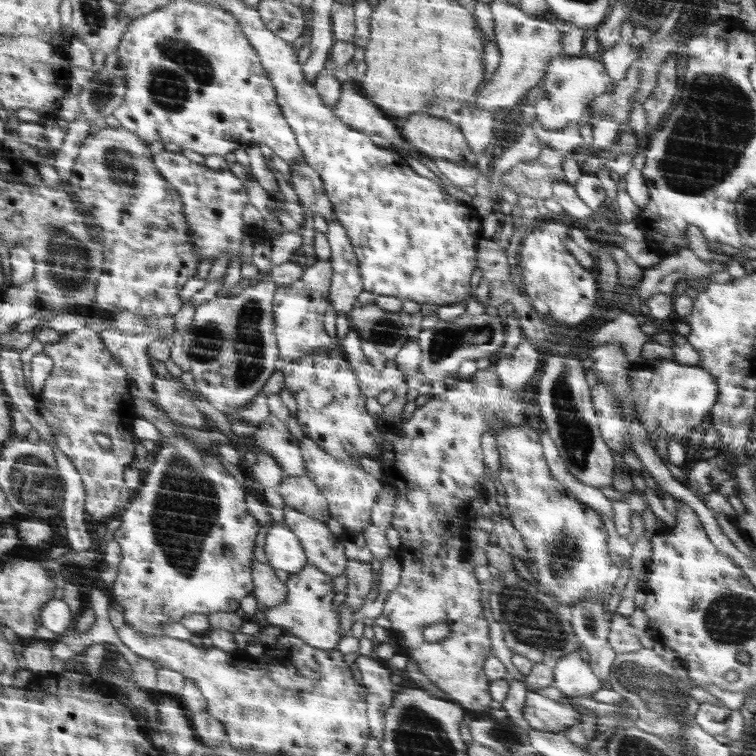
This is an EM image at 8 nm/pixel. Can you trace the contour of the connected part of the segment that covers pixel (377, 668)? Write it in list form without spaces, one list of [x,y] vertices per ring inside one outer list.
[[[360,655],[355,662],[360,670],[360,680],[367,688],[367,716],[372,735],[378,742],[384,736],[385,714],[391,707],[394,684],[391,681],[393,670],[377,658]]]

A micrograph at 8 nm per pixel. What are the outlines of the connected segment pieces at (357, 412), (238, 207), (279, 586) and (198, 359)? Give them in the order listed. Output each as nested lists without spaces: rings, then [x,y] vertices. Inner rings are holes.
[[[323,348],[322,351],[316,352],[315,355],[306,356],[306,358],[298,359],[297,361],[290,361],[289,363],[286,363],[284,365],[284,368],[282,368],[281,370],[282,370],[283,375],[285,376],[284,388],[287,390],[287,392],[290,392],[290,394],[295,396],[298,410],[294,414],[294,416],[298,419],[298,423],[300,423],[300,428],[302,429],[302,432],[304,433],[304,437],[312,438],[312,441],[316,441],[316,444],[320,444],[323,446],[324,451],[326,451],[326,453],[332,455],[332,457],[336,457],[336,459],[338,460],[361,459],[362,456],[372,457],[372,459],[380,462],[380,466],[382,467],[382,470],[386,472],[386,474],[384,475],[384,479],[386,480],[385,484],[389,485],[393,489],[393,492],[395,492],[395,507],[393,508],[392,527],[398,530],[398,533],[400,533],[401,542],[400,542],[400,548],[398,550],[398,553],[399,553],[398,558],[399,558],[400,564],[402,565],[401,577],[400,577],[399,583],[396,585],[396,588],[394,588],[394,590],[392,590],[392,592],[390,592],[390,594],[386,597],[386,602],[384,603],[384,606],[383,606],[383,613],[388,617],[388,620],[391,622],[390,631],[392,632],[392,636],[396,636],[397,638],[402,638],[402,640],[404,640],[404,646],[406,646],[407,648],[406,654],[410,656],[409,660],[414,660],[414,662],[418,664],[418,668],[420,669],[420,672],[424,673],[424,676],[430,682],[433,682],[436,686],[438,686],[438,688],[440,688],[440,690],[442,690],[442,692],[445,692],[446,694],[448,694],[448,696],[450,696],[450,698],[452,698],[454,702],[460,705],[463,705],[464,708],[468,708],[470,712],[474,713],[475,710],[478,710],[478,715],[482,715],[482,710],[490,710],[490,708],[488,708],[488,704],[492,702],[492,698],[490,698],[490,694],[486,692],[486,690],[488,690],[488,680],[486,680],[486,676],[484,676],[484,670],[482,670],[482,666],[484,666],[484,660],[486,660],[486,658],[488,658],[488,654],[490,654],[490,642],[488,642],[488,623],[487,623],[487,620],[485,619],[484,609],[480,600],[480,586],[478,586],[478,580],[474,578],[474,568],[472,568],[472,566],[470,566],[470,564],[466,562],[466,556],[468,556],[468,550],[464,548],[464,546],[466,546],[466,538],[464,538],[464,532],[460,532],[460,530],[464,530],[464,526],[468,524],[468,517],[466,517],[465,515],[459,515],[459,514],[461,514],[461,512],[464,511],[463,506],[465,506],[465,504],[472,502],[474,498],[480,498],[481,496],[485,497],[485,494],[486,494],[484,480],[486,480],[487,477],[484,473],[483,451],[482,451],[482,446],[480,445],[482,441],[482,435],[486,434],[486,432],[489,432],[492,436],[496,436],[496,434],[498,434],[498,431],[502,431],[502,429],[506,429],[506,427],[518,427],[518,425],[526,421],[526,414],[532,413],[532,411],[528,412],[527,410],[526,398],[524,398],[523,392],[522,391],[510,392],[510,390],[504,390],[504,388],[502,388],[502,384],[500,384],[500,380],[498,380],[498,374],[496,374],[496,368],[494,368],[494,366],[490,366],[490,368],[486,368],[486,369],[478,369],[471,376],[470,379],[457,379],[456,378],[455,380],[452,380],[449,383],[448,388],[446,388],[446,392],[444,392],[444,394],[438,395],[435,397],[429,397],[427,402],[422,407],[416,408],[416,411],[414,412],[414,414],[412,414],[412,417],[409,420],[406,420],[406,422],[404,422],[403,428],[400,427],[400,430],[396,430],[396,432],[394,432],[394,430],[386,430],[386,426],[382,426],[382,424],[378,424],[378,426],[376,426],[376,428],[372,430],[372,416],[370,416],[370,414],[366,412],[366,398],[364,398],[364,396],[362,395],[362,392],[360,392],[360,386],[358,386],[358,382],[356,382],[356,376],[354,376],[354,371],[352,370],[352,367],[350,366],[350,364],[348,364],[348,362],[346,362],[346,360],[344,360],[344,358],[342,358],[342,353],[338,352],[337,350]],[[436,623],[442,623],[442,624],[445,624],[448,628],[451,628],[451,634],[448,635],[447,638],[444,639],[443,641],[433,643],[433,644],[427,644],[424,642],[423,631],[426,630],[428,626],[431,626]]]
[[[178,152],[156,154],[156,168],[176,184],[176,190],[184,196],[184,218],[188,220],[188,234],[194,240],[196,256],[200,260],[216,259],[227,254],[230,261],[239,254],[241,262],[251,262],[254,238],[245,229],[242,211],[249,203],[243,181],[228,170],[212,170],[202,164],[190,162]]]
[[[258,561],[252,568],[255,583],[253,595],[257,602],[262,602],[266,608],[285,602],[288,589],[286,583],[276,577],[274,569],[270,565],[264,565]]]
[[[258,275],[246,288],[224,297],[214,297],[195,306],[193,321],[188,326],[180,345],[190,357],[195,387],[202,396],[222,413],[234,414],[234,408],[242,408],[244,402],[252,402],[260,394],[272,376],[278,360],[278,348],[274,338],[274,296],[277,286],[271,275]]]

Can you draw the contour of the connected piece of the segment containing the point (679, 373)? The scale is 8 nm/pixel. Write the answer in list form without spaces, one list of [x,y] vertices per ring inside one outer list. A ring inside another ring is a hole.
[[[663,359],[658,364],[631,370],[632,397],[638,413],[638,421],[648,433],[648,442],[655,445],[658,428],[668,437],[680,441],[692,432],[694,426],[712,410],[719,399],[719,382],[710,372],[698,365],[680,364],[673,359]]]

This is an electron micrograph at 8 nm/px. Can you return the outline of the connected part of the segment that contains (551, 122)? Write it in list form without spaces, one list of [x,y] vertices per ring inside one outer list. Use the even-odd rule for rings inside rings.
[[[556,57],[548,63],[546,74],[540,81],[545,94],[534,105],[537,119],[546,130],[558,130],[566,124],[578,122],[587,105],[597,96],[611,91],[613,80],[599,57]]]

